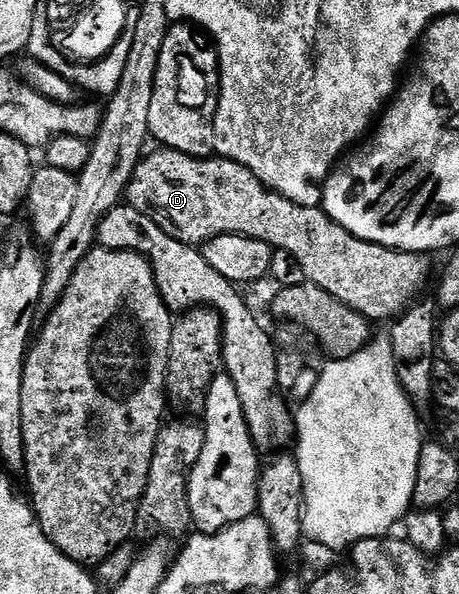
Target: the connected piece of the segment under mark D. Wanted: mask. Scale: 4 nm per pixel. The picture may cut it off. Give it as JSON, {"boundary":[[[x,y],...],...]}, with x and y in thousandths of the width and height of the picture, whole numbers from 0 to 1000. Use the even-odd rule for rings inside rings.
{"boundary":[[[355,246],[342,253],[346,256],[320,254],[294,279],[283,310],[270,325],[270,337],[285,350],[305,354],[305,360],[331,367],[331,374],[340,374],[340,380],[349,380],[357,394],[381,397],[403,411],[438,414],[473,397],[510,392],[573,404],[597,421],[625,423],[673,476],[715,488],[723,502],[741,502],[741,508],[749,508],[808,542],[850,542],[874,532],[895,517],[900,505],[893,503],[926,481],[928,470],[937,465],[935,429],[915,424],[867,424],[858,418],[793,407],[749,387],[749,380],[732,375],[699,348],[654,347],[606,323],[590,323],[560,293],[527,276],[516,276],[512,269],[434,266]]]}

